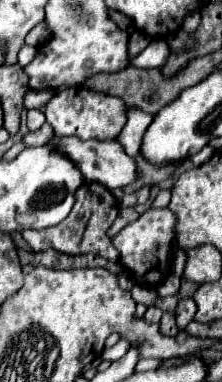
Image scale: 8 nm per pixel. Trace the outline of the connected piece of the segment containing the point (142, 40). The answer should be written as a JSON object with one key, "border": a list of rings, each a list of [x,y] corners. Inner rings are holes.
{"border":[[[133,32],[131,38],[129,38],[129,54],[131,54],[131,58],[137,56],[145,46],[147,46],[147,36],[139,34],[139,32]]]}

